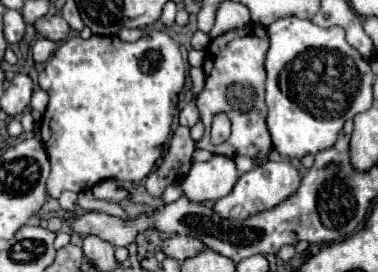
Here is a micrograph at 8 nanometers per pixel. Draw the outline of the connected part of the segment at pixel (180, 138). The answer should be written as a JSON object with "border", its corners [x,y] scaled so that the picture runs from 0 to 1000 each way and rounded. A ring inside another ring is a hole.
{"border":[[[476,463],[450,507],[444,559],[429,603],[402,640],[392,640],[386,699],[402,721],[423,721],[439,684],[471,676],[497,640],[497,618],[508,603],[503,596],[508,566],[513,566],[513,515],[503,507],[497,471]]]}

